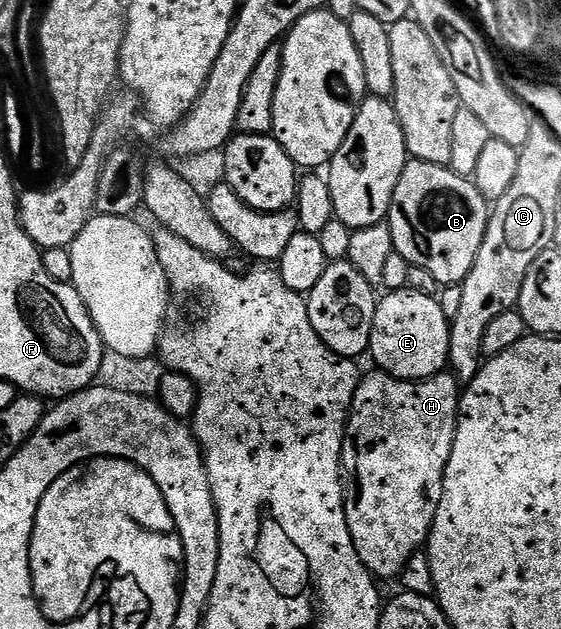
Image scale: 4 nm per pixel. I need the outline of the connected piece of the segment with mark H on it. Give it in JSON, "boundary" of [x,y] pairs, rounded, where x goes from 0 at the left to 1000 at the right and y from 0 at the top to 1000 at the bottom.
{"boundary":[[[667,588],[667,596],[652,595],[636,612],[636,623],[622,645],[615,696],[619,703],[608,712],[611,731],[611,766],[615,769],[615,820],[619,841],[626,847],[626,860],[633,866],[633,879],[640,879],[643,897],[656,905],[658,913],[679,921],[706,922],[725,898],[725,892],[740,878],[752,874],[763,865],[765,849],[775,828],[775,816],[783,809],[783,797],[790,784],[790,758],[797,746],[797,733],[804,727],[804,714],[815,687],[815,650],[818,645],[818,604],[806,593],[781,593],[766,603],[702,603],[684,590]]]}

